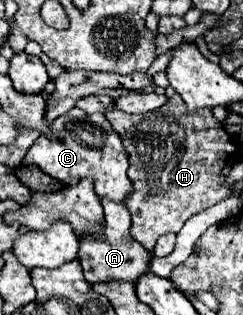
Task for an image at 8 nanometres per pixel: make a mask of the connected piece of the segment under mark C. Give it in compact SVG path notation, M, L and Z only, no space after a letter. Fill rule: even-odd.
M72 107L68 113L64 113L52 123L52 133L42 135L28 149L22 165L38 165L46 175L62 183L76 183L82 177L90 177L94 179L96 195L108 197L116 203L122 203L124 197L130 195L132 191L132 181L126 175L128 155L118 133L110 129L108 121L106 121L106 127L102 127L98 119L90 115L88 115L88 121L84 121L84 111L76 107ZM86 143L92 143L92 147L88 147Z

